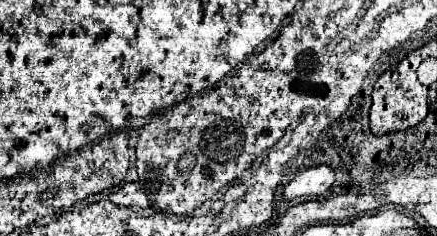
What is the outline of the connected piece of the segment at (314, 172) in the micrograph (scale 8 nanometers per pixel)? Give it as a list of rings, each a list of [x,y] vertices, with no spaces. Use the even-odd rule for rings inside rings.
[[[327,164],[307,168],[299,172],[285,188],[283,194],[287,198],[299,198],[299,196],[315,196],[315,194],[325,194],[331,184],[335,182],[335,174]]]

